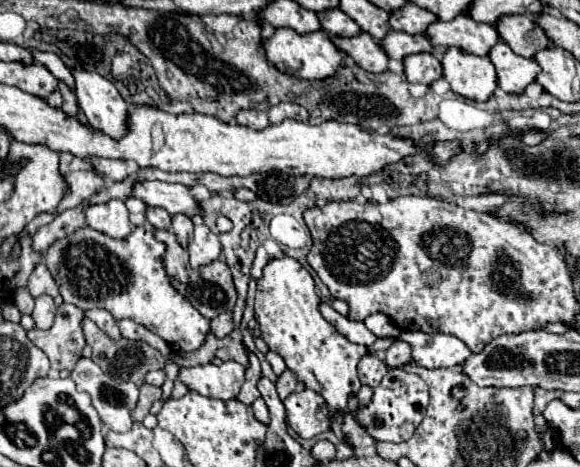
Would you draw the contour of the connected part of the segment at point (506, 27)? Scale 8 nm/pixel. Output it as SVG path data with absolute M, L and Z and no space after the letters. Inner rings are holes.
M503 16L497 30L501 40L523 58L533 58L539 50L549 48L551 44L543 28L539 28L531 16Z

